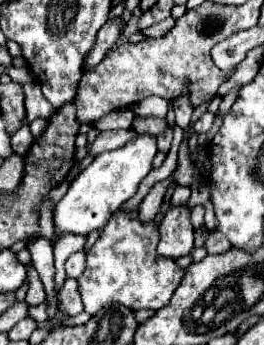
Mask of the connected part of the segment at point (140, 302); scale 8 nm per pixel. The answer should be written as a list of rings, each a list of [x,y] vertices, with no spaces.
[[[114,213],[112,219],[102,229],[102,235],[88,251],[88,261],[84,275],[78,279],[82,303],[86,313],[94,315],[104,305],[120,303],[134,311],[138,309],[162,309],[168,305],[174,289],[184,277],[184,269],[176,261],[156,255],[158,227],[154,221],[140,223],[138,213]]]

